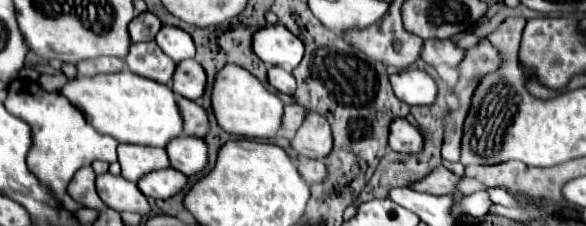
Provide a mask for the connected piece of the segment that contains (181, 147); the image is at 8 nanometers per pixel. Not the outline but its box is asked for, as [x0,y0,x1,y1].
[165,135,207,175]

